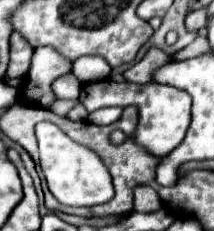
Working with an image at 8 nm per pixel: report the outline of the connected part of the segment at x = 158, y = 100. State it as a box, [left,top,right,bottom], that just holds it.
[80,79,190,157]

